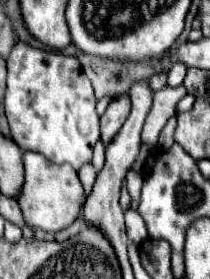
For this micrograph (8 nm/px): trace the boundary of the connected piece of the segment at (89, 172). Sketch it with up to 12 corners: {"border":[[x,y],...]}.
{"border":[[93,162],[81,166],[79,178],[85,192],[91,192],[97,170]]}

